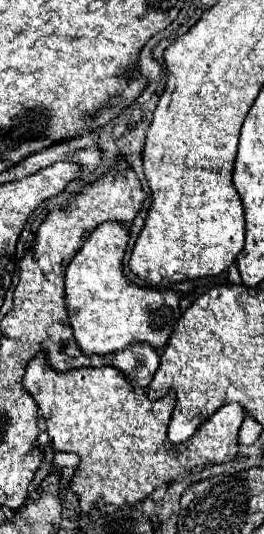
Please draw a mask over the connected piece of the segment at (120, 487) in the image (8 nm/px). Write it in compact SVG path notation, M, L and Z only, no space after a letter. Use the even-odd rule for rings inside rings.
M39 354L35 356L23 376L25 388L31 392L33 400L41 408L41 414L47 422L47 434L51 436L51 446L55 452L73 452L81 458L75 478L70 482L70 488L79 496L81 512L89 514L97 508L99 500L105 504L137 504L143 502L157 486L171 484L179 476L199 470L213 464L231 462L237 456L237 432L243 422L243 408L239 404L225 404L221 406L185 444L171 444L167 440L167 426L169 418L175 408L175 394L167 394L155 402L151 402L143 388L131 384L119 370L111 366L103 368L79 368L73 372L59 374L47 366L45 358Z

